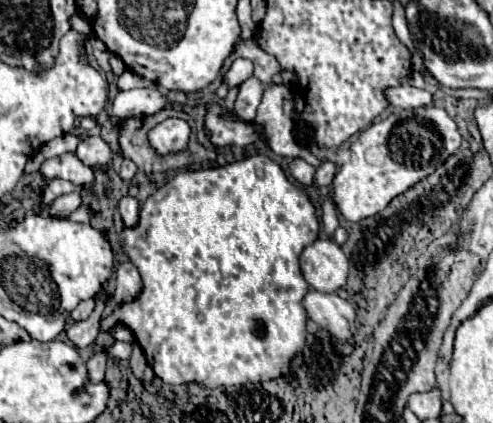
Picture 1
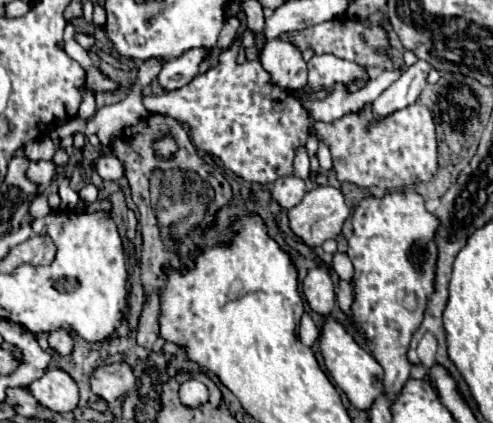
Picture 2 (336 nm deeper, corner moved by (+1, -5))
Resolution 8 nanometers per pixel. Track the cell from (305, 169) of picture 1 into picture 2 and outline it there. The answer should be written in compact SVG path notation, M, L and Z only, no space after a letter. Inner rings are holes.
M286 176L286 178L278 178L274 182L274 188L272 188L272 198L284 208L284 210L290 210L294 208L306 194L306 184L302 178L296 178L296 176Z

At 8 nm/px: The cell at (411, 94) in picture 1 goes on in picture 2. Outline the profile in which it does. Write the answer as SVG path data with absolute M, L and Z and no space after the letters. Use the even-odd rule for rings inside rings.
M314 54L308 60L308 86L312 90L334 88L336 84L348 84L360 76L366 76L366 70L362 66L332 54L324 56Z

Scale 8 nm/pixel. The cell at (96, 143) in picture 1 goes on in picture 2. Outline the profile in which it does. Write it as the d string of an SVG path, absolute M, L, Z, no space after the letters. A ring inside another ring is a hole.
M30 162L28 166L28 180L32 180L38 186L50 184L54 178L54 162Z

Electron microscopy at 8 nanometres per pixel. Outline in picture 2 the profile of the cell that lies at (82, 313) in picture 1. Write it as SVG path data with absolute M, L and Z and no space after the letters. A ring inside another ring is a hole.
M64 328L54 330L54 332L48 336L48 344L50 344L50 348L52 348L52 350L56 350L60 356L70 354L70 352L72 352L72 348L74 348L72 336L70 336Z

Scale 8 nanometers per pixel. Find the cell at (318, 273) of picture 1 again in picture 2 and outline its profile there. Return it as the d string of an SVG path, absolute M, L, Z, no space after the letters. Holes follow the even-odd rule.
M312 268L308 270L308 276L302 282L302 292L310 308L320 314L328 316L336 304L336 294L334 294L334 284L330 274L324 268Z

